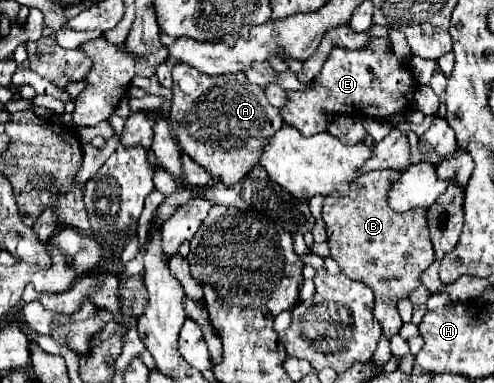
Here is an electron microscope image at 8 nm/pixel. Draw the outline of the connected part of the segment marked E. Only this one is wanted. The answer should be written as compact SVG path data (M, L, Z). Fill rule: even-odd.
M373 37L365 47L349 51L335 47L329 55L329 59L323 65L323 71L315 77L313 87L307 91L287 91L287 103L281 107L281 117L285 123L297 127L301 135L311 137L319 131L327 129L329 115L365 115L365 117L391 117L407 109L413 101L409 101L409 93L417 91L417 81L407 65L403 65L395 53L391 51L391 45L385 37Z

